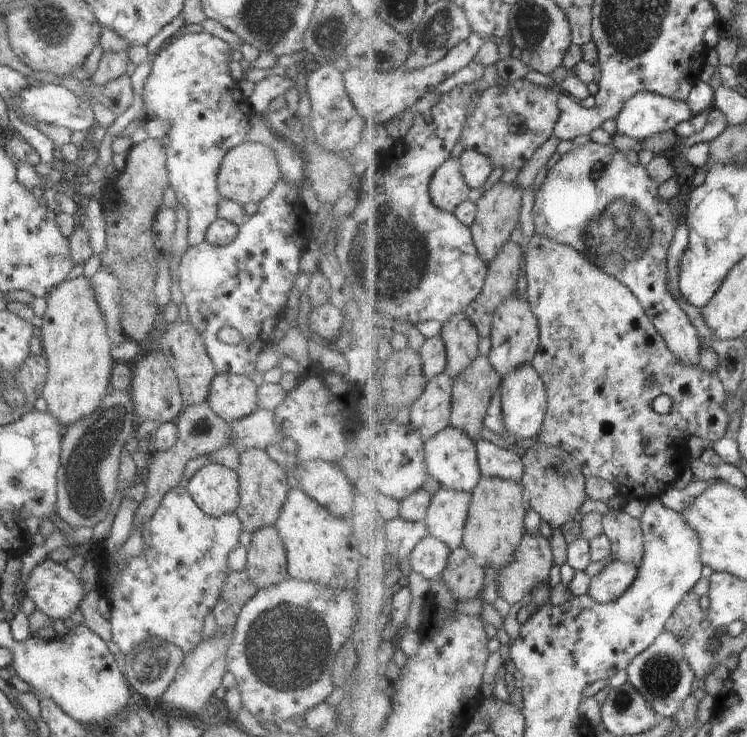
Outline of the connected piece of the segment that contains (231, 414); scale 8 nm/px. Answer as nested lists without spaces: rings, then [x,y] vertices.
[[[216,375],[212,380],[207,403],[226,423],[239,422],[259,410],[256,384],[251,376]]]

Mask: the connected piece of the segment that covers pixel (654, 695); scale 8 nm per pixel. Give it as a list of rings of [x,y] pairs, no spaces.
[[[671,631],[665,634],[637,657],[624,674],[626,679],[647,699],[648,703],[655,708],[655,712],[664,717],[676,717],[681,709],[685,708],[686,702],[691,698],[692,688],[696,682],[696,674],[692,671],[685,656],[685,642]]]

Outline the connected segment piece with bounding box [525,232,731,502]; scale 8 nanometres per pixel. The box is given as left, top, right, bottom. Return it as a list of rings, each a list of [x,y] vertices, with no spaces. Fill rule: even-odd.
[[[534,232],[530,239],[527,249],[525,250],[526,272],[529,284],[528,300],[531,303],[532,311],[541,323],[542,347],[536,356],[532,365],[539,372],[540,377],[547,384],[549,393],[549,408],[547,422],[545,423],[542,433],[539,435],[539,441],[555,448],[560,448],[570,452],[581,464],[584,475],[586,477],[597,477],[612,482],[619,488],[620,495],[629,500],[646,500],[650,502],[652,499],[664,499],[664,496],[674,487],[676,480],[684,474],[685,470],[690,466],[690,455],[688,442],[691,436],[699,436],[710,442],[718,442],[725,438],[728,434],[728,428],[731,416],[727,414],[727,396],[723,380],[718,374],[708,373],[702,366],[688,365],[679,360],[679,356],[668,347],[667,340],[660,335],[658,328],[655,326],[654,320],[647,314],[646,308],[640,303],[634,291],[624,285],[616,276],[609,274],[606,270],[589,260],[580,250],[574,246],[557,242],[555,239],[543,236],[538,232]],[[653,374],[657,381],[651,385],[648,382],[648,376]],[[662,394],[671,397],[673,405],[668,414],[658,414],[654,410],[654,400]],[[684,430],[689,430],[690,437],[684,436]]]

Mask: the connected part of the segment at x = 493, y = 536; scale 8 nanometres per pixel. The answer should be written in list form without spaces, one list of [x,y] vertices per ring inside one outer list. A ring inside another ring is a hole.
[[[484,477],[476,488],[471,505],[471,518],[465,531],[465,548],[478,558],[498,570],[510,567],[517,558],[517,551],[527,538],[526,501],[529,495],[519,483],[500,478]]]

